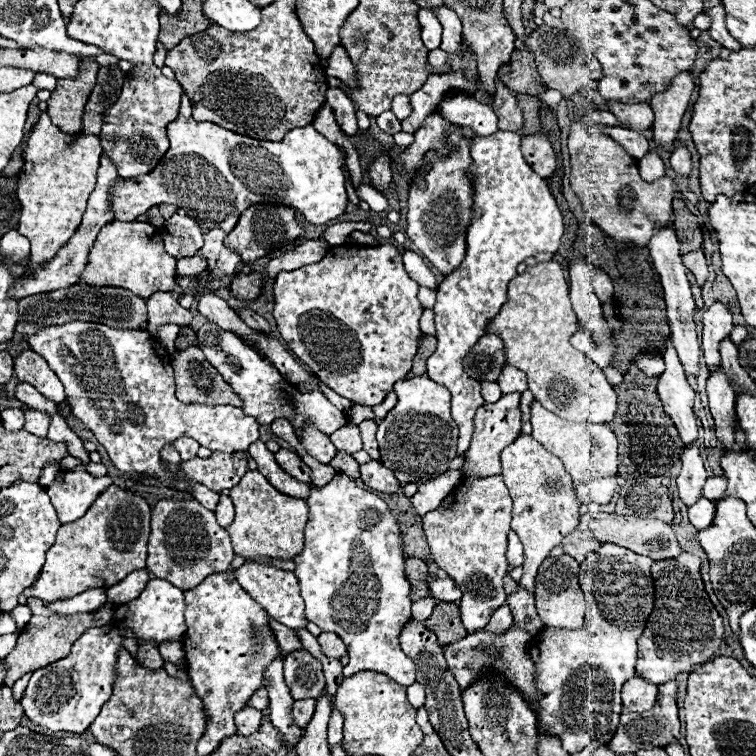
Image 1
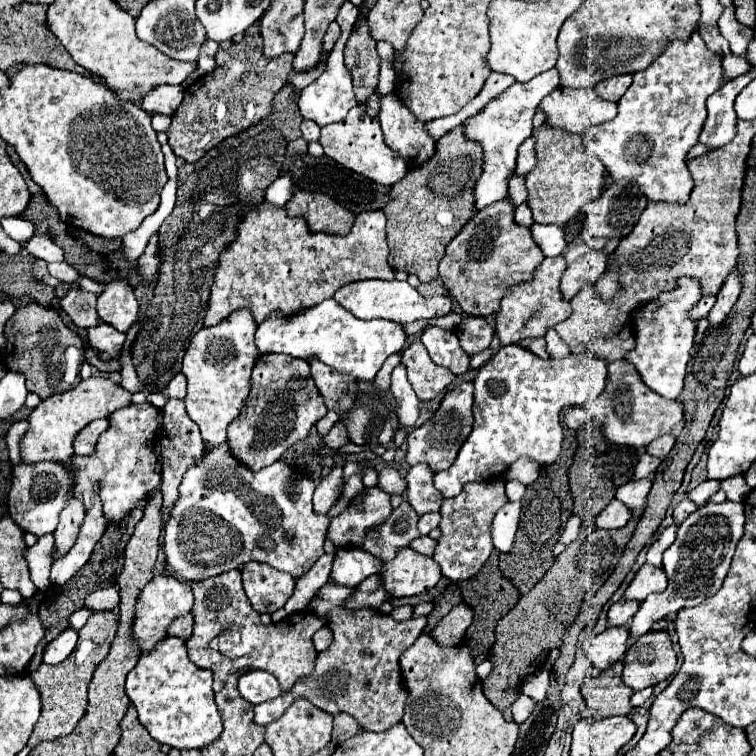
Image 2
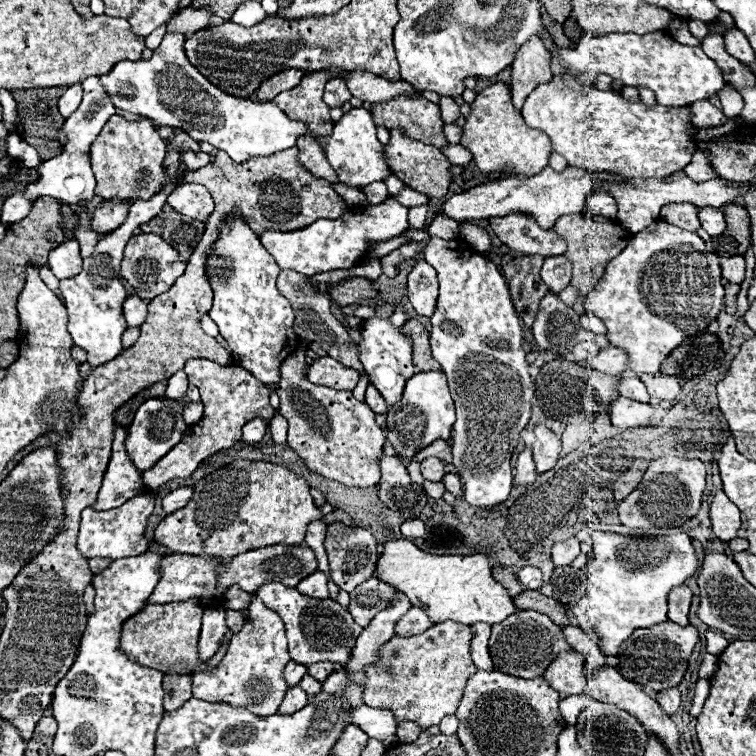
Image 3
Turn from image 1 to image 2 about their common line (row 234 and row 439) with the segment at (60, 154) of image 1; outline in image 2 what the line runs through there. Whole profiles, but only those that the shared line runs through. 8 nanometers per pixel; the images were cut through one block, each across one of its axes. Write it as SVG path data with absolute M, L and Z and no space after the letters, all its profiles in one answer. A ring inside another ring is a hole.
M88 378L78 382L78 386L74 386L72 390L52 394L50 398L42 400L28 418L30 428L20 444L22 458L26 462L38 462L38 460L70 462L70 458L74 456L74 450L72 450L74 436L92 420L108 418L114 410L128 406L130 398L132 394L128 390L124 390L120 384L110 382L108 378Z

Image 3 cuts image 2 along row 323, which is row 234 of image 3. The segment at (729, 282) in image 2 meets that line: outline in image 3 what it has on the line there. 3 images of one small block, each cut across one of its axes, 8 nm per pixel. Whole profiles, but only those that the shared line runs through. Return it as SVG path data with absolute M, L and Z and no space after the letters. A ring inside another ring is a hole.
M700 208L700 222L702 228L710 234L710 236L722 236L722 232L726 230L726 222L724 222L724 214L718 212L716 208Z

